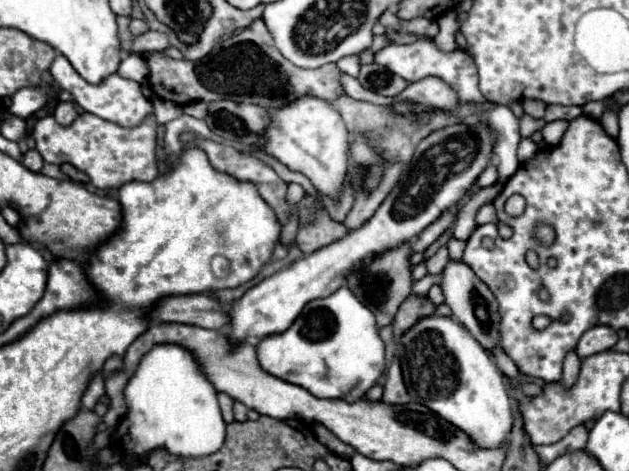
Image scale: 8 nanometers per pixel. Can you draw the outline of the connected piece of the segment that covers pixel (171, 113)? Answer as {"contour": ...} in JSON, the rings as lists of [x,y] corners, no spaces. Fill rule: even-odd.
{"contour":[[[152,97],[152,105],[154,105],[154,115],[156,115],[160,125],[164,125],[166,121],[176,119],[176,117],[180,117],[184,113],[180,105],[164,101],[164,99],[158,99],[158,97]]]}

